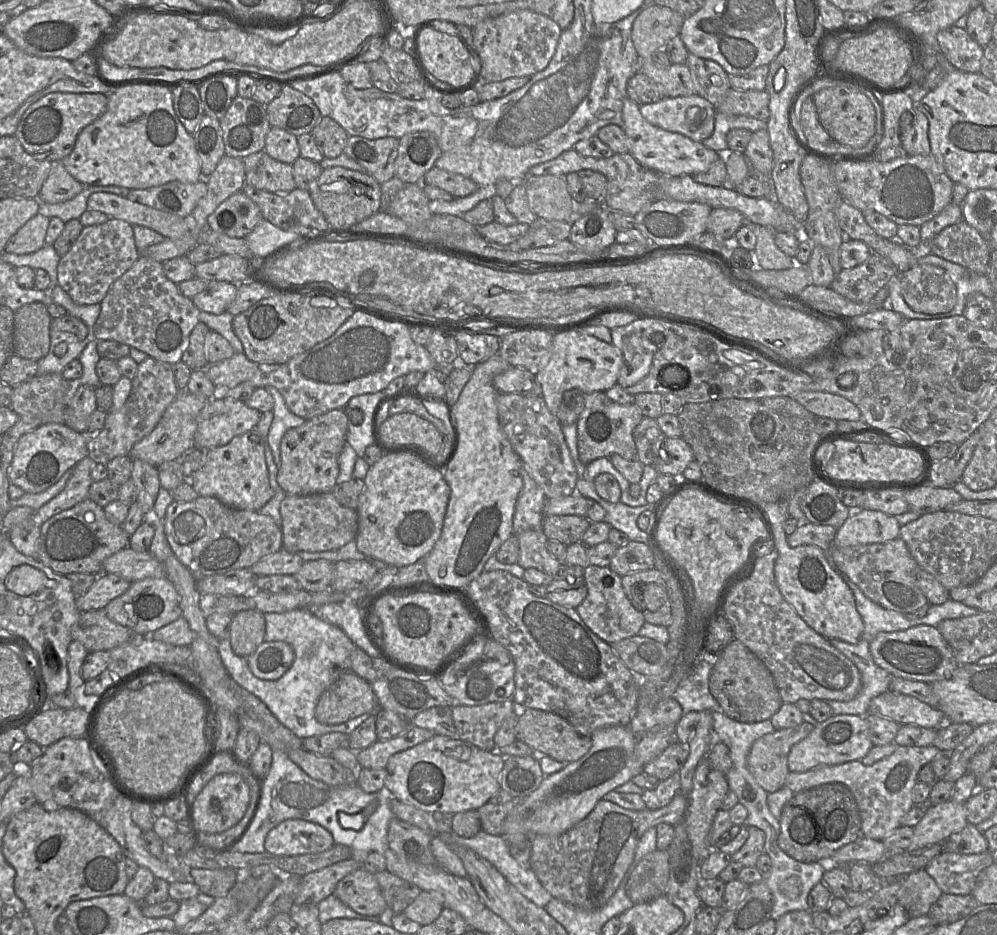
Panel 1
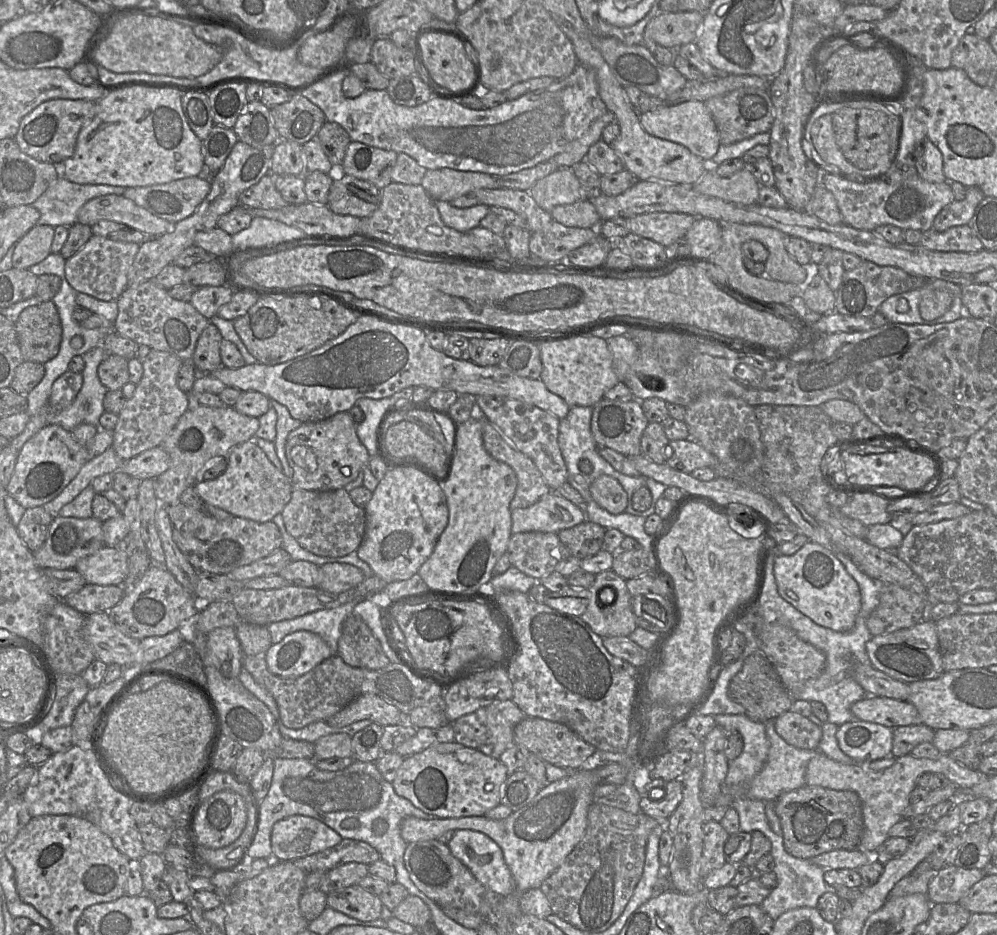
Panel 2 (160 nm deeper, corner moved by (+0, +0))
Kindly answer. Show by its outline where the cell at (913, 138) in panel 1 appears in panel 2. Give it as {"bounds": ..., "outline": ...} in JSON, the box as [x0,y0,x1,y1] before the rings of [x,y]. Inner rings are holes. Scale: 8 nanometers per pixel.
{"bounds":[915,138,948,182],"outline":[[[926,138],[915,149],[915,164],[918,175],[928,182],[948,182],[943,172],[943,156],[937,146]]]}

